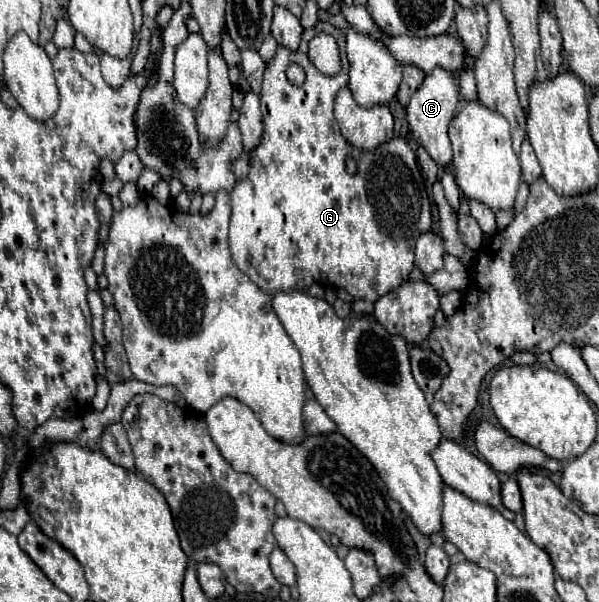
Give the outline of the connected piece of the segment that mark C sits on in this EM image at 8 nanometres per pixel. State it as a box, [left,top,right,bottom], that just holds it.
[407,67,459,165]

